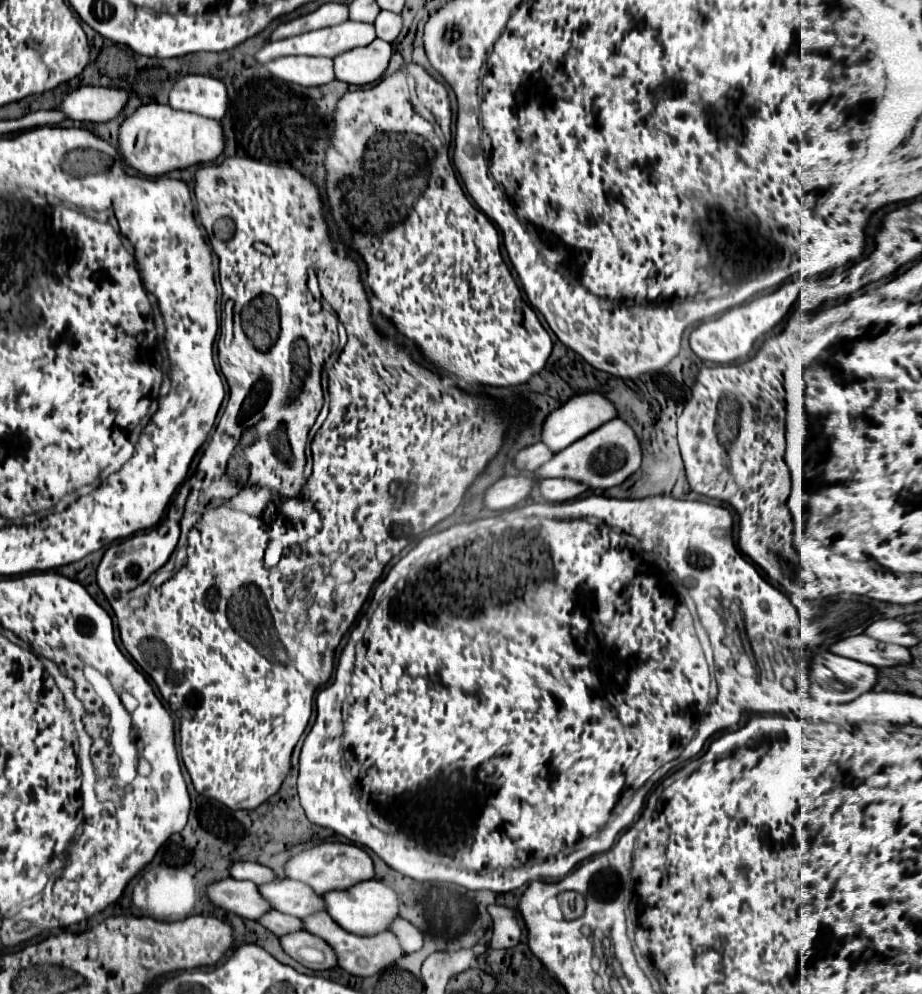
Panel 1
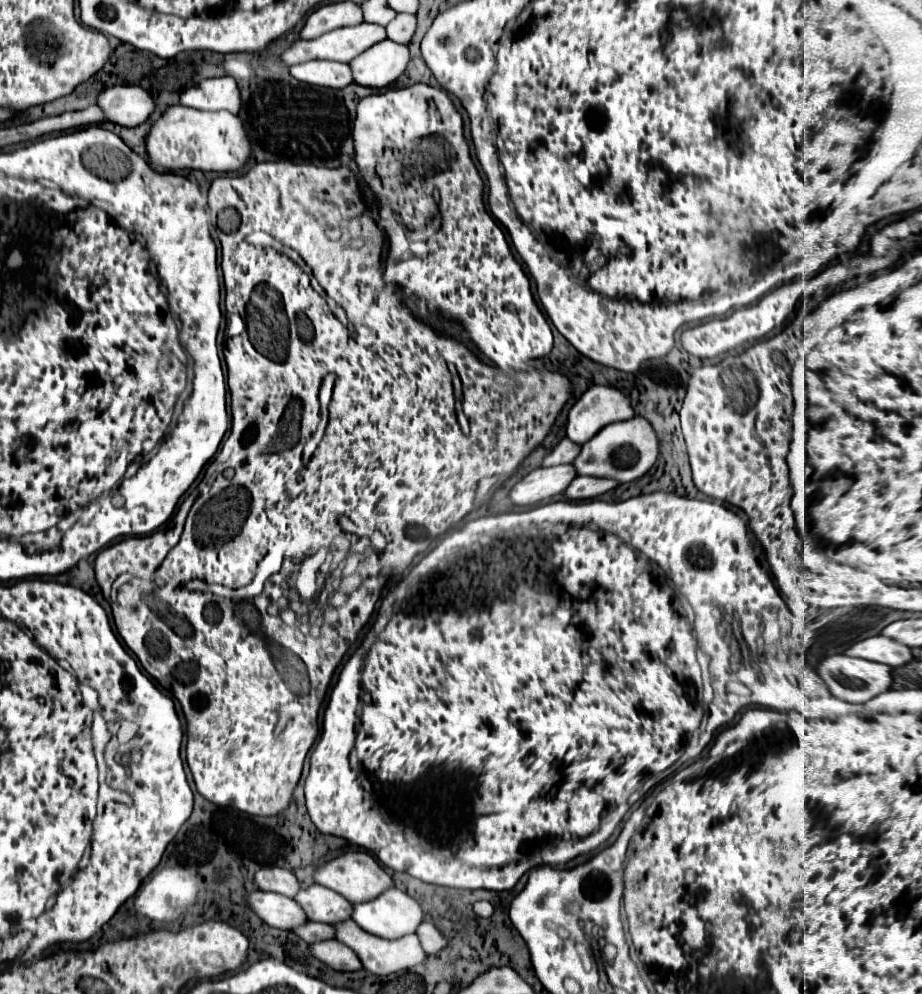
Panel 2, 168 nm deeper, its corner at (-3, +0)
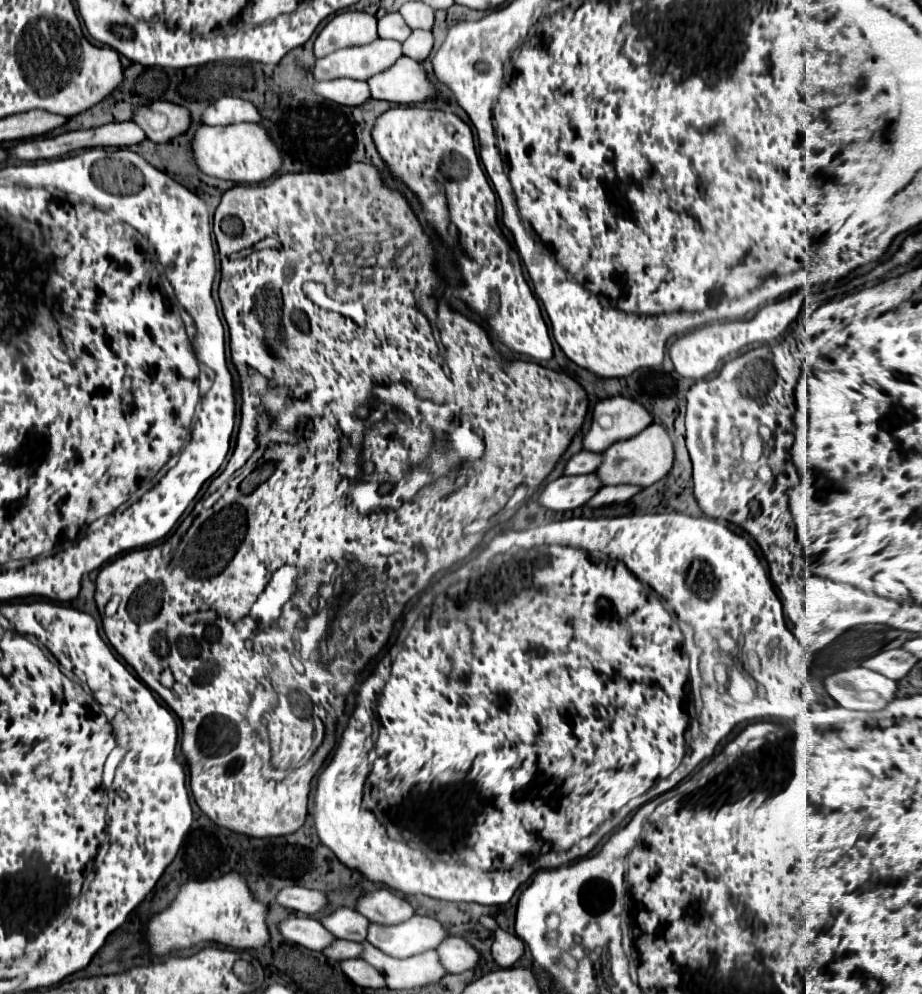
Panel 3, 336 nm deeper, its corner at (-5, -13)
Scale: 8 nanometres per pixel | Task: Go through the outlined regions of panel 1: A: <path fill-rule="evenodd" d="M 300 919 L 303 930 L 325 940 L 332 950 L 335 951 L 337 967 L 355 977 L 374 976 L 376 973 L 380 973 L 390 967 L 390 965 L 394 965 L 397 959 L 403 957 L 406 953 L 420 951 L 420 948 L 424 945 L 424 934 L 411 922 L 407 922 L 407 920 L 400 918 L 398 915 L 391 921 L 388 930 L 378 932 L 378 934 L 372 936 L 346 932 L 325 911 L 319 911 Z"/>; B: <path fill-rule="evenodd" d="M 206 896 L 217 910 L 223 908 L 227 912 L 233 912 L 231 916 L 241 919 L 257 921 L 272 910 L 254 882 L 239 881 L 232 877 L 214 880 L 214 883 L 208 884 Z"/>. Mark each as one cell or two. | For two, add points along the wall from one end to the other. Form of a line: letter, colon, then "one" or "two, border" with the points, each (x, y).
A: two, border (387, 930), (398, 939), (398, 944), (406, 952)
B: one

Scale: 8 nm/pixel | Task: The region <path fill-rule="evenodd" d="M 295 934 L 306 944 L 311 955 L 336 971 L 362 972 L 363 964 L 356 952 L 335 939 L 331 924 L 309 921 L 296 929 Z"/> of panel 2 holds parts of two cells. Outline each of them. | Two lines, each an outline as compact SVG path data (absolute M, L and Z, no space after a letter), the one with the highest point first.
M309 921L296 929L295 934L306 946L326 939L335 939L335 928L331 924Z
M326 939L307 946L311 955L336 971L362 972L363 964L356 952L337 939Z

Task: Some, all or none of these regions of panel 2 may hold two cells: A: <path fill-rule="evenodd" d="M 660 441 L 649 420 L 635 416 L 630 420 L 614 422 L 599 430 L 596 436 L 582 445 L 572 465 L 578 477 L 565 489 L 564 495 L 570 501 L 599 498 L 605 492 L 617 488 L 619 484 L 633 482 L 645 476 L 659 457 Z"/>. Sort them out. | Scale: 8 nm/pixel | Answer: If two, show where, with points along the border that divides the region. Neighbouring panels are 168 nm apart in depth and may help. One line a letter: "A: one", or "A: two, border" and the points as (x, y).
A: two, border (578, 475), (610, 477), (619, 483)

